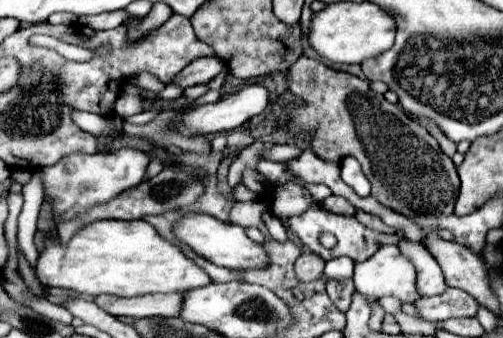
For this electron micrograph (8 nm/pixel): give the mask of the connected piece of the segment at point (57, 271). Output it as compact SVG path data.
M96 220L82 226L64 244L60 236L46 236L44 250L36 260L36 274L44 286L58 286L64 290L74 290L78 294L114 294L114 296L142 296L156 292L184 292L190 288L206 286L210 280L204 270L200 270L192 260L188 260L176 246L162 240L156 230L144 220Z

